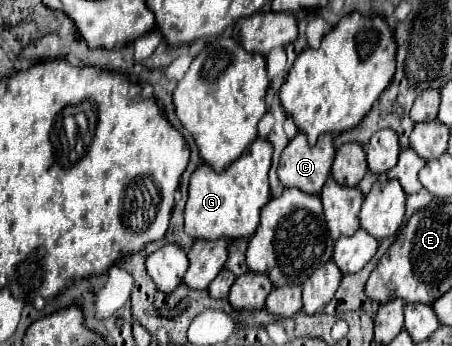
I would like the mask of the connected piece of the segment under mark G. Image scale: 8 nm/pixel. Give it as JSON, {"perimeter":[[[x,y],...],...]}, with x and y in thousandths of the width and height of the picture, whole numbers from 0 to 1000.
{"perimeter":[[[569,399],[507,486],[493,497],[467,491],[445,474],[427,497],[418,526],[418,572],[409,595],[409,671],[431,694],[480,694],[480,688],[555,688],[573,653],[573,618],[595,578],[595,486],[600,439],[591,405]]]}

